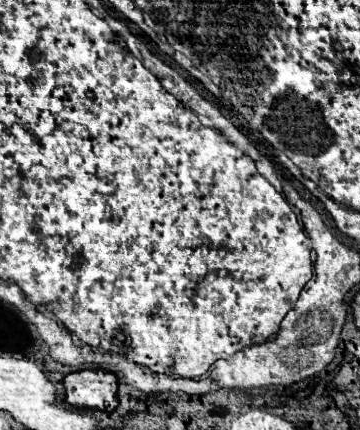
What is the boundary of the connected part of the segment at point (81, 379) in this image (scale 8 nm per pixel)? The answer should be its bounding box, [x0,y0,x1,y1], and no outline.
[63,369,117,411]

